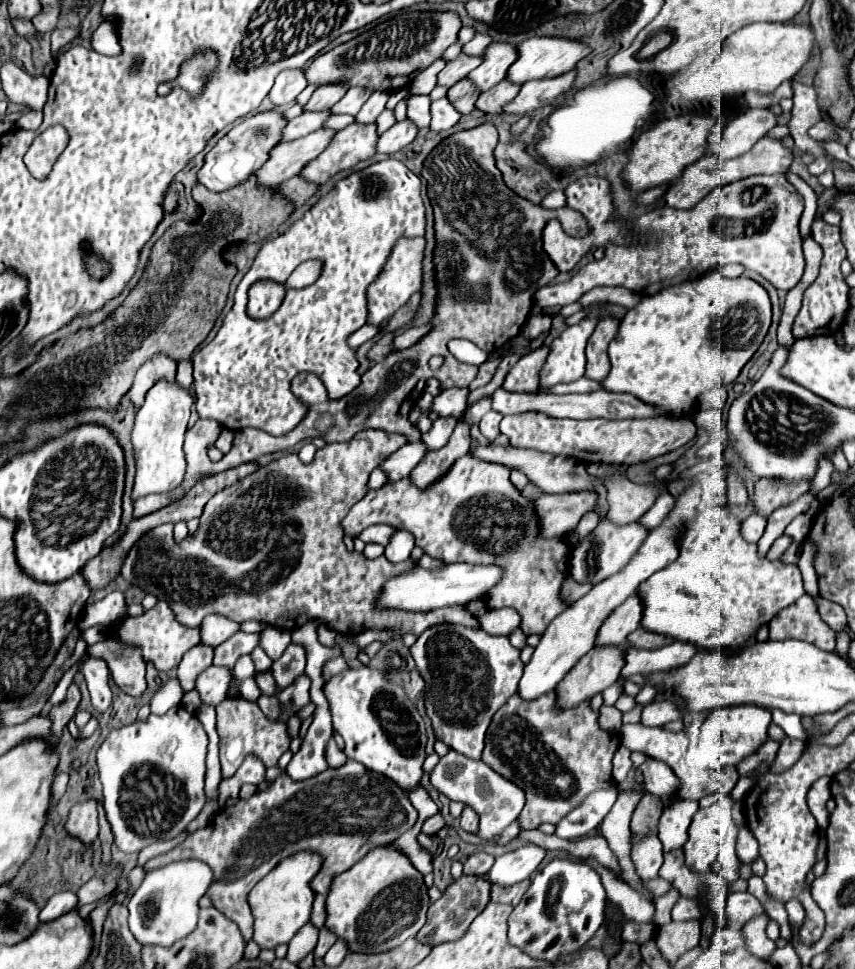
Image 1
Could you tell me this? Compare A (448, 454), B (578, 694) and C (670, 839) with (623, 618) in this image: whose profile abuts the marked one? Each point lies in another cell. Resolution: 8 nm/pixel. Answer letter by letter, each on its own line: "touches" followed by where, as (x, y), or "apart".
A: apart
B: touches (609, 645)
C: apart

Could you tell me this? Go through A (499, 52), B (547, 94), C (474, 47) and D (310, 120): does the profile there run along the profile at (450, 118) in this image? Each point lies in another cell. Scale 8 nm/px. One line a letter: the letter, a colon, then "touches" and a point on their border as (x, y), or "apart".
A: apart
B: apart
C: apart
D: apart

